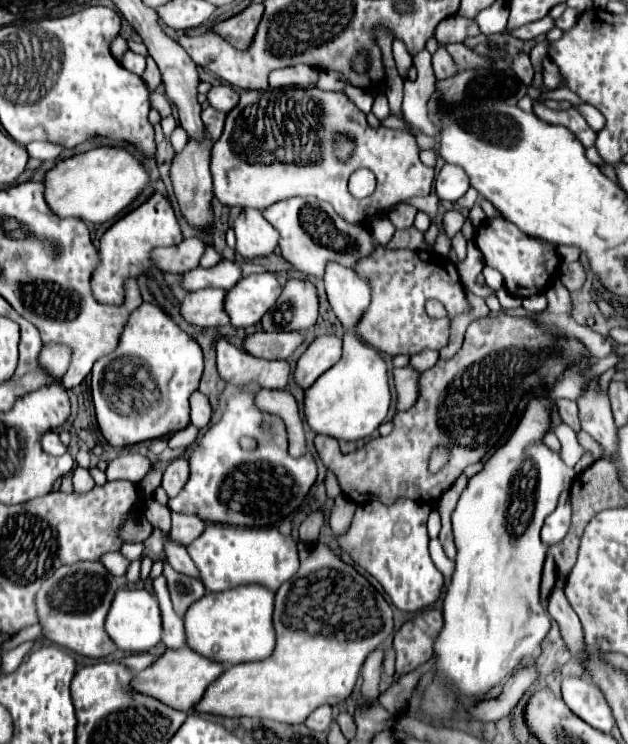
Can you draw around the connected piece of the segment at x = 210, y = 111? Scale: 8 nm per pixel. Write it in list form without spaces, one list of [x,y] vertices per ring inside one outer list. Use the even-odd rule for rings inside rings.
[[[204,107],[204,111],[202,111],[202,123],[204,123],[208,135],[212,137],[212,141],[218,141],[218,137],[222,135],[224,119],[226,119],[226,113],[222,113],[222,111],[214,109],[214,107]]]

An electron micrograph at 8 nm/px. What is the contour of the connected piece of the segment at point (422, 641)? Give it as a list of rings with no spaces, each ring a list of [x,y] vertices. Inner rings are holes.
[[[424,609],[396,631],[396,675],[406,675],[432,657],[440,629],[442,613],[438,609]]]

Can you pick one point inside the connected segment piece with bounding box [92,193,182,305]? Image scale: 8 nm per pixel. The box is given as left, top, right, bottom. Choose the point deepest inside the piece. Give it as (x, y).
(125, 248)

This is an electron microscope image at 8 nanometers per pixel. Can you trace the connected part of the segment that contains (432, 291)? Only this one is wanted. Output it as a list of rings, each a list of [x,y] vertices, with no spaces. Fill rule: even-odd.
[[[376,245],[372,257],[364,257],[354,269],[364,277],[372,289],[372,299],[368,309],[356,323],[356,335],[388,355],[416,355],[422,349],[442,349],[448,343],[450,317],[468,311],[468,301],[464,287],[460,283],[456,265],[434,251],[404,251],[404,249],[384,249]],[[428,299],[438,299],[446,311],[446,319],[428,319],[424,305]]]

